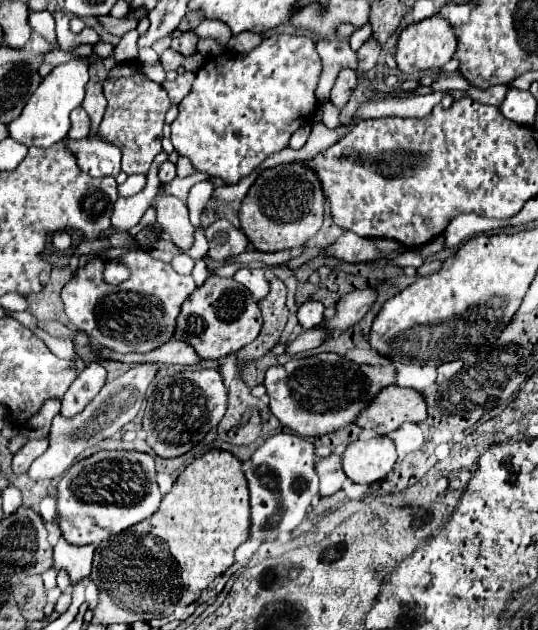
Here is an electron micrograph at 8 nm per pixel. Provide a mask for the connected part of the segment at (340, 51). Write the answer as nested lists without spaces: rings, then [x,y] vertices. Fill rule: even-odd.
[[[332,39],[332,41],[316,41],[316,51],[322,59],[322,73],[316,85],[316,99],[320,103],[330,99],[330,89],[334,87],[334,81],[342,69],[356,69],[356,53],[350,49],[350,43],[344,39]]]

